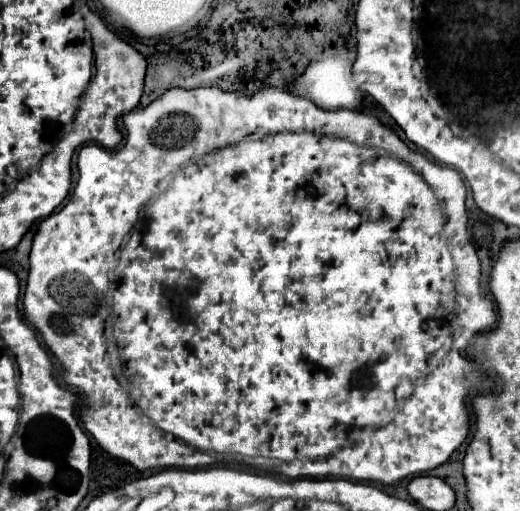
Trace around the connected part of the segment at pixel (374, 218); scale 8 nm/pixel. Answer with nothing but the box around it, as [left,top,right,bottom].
[24,87,496,485]

